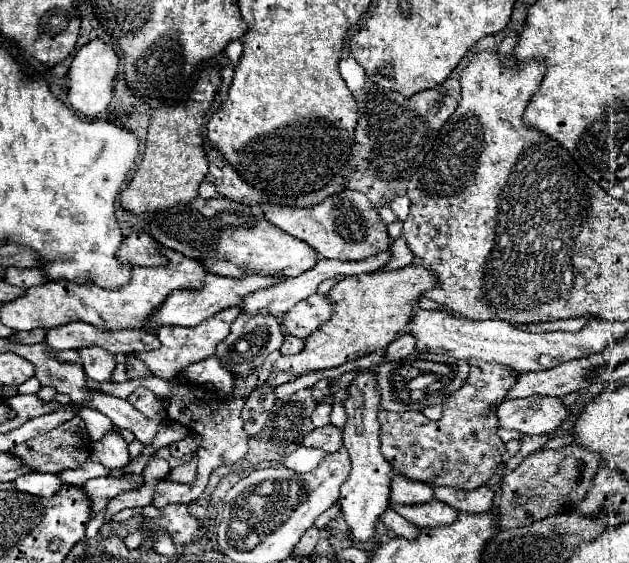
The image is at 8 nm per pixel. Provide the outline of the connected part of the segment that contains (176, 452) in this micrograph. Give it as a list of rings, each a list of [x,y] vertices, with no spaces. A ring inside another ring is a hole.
[[[190,434],[186,440],[174,442],[170,445],[171,455],[174,458],[182,458],[183,456],[194,452],[194,448],[200,444],[200,438]]]

